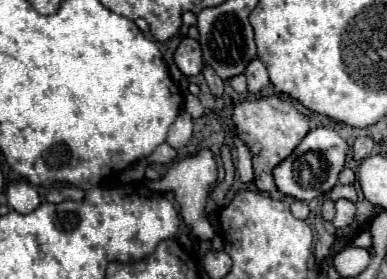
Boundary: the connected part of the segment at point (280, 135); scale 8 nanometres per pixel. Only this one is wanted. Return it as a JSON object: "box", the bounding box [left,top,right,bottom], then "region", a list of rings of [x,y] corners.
{"box":[232,96,310,192],"region":[[[282,96],[258,98],[258,100],[242,100],[234,106],[232,122],[236,126],[238,138],[248,146],[254,162],[254,184],[262,192],[276,192],[278,186],[274,182],[274,168],[284,162],[292,150],[302,142],[302,138],[310,130],[310,122],[304,114],[296,110],[296,106]]]}

